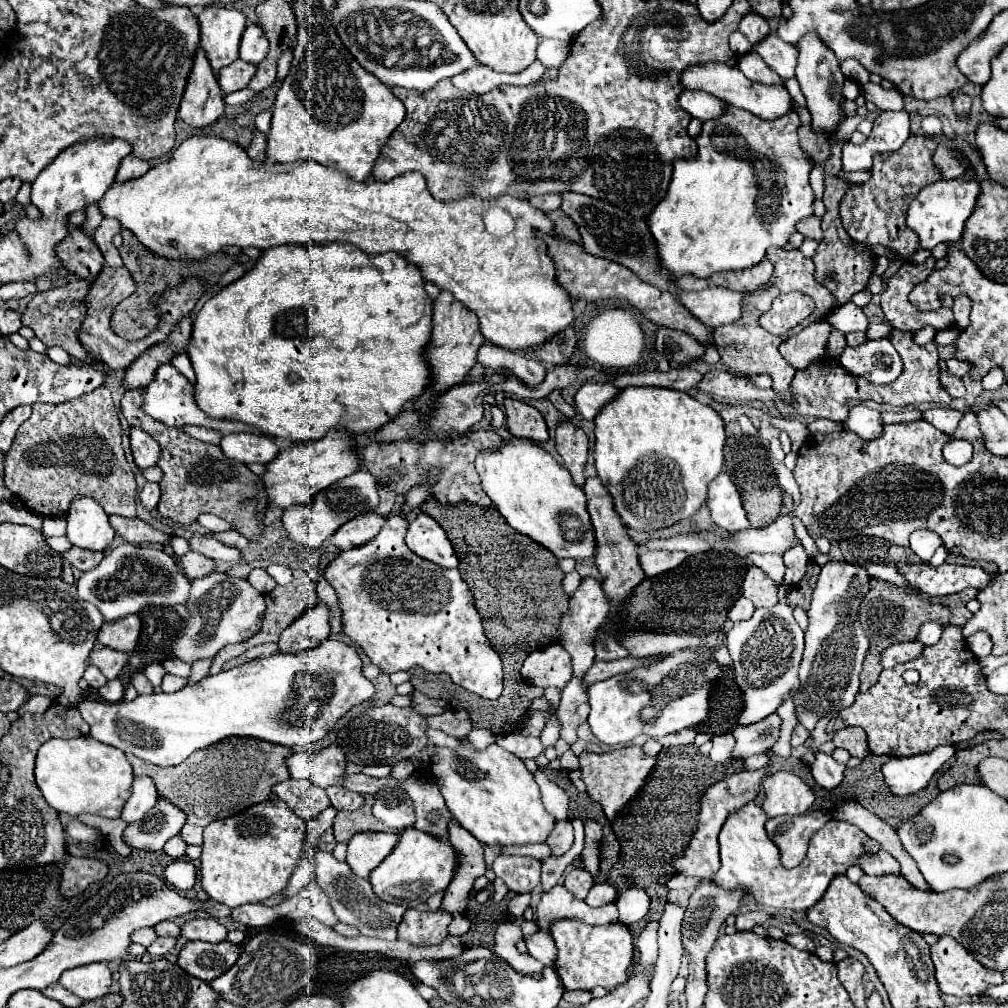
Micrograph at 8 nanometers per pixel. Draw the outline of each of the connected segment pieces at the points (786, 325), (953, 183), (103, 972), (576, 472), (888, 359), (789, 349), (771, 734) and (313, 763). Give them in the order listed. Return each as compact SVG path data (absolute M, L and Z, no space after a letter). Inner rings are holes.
M804 293L781 294L772 307L760 317L760 325L774 333L784 335L798 323L802 323L814 310L814 301Z
M940 179L932 185L926 185L918 197L910 203L908 209L908 227L918 233L922 239L922 249L932 249L938 243L946 241L960 241L964 223L972 215L976 199L980 195L980 181L978 179Z
M92 963L92 965L64 971L60 977L60 983L80 999L92 1001L110 993L112 973L106 967L106 963Z
M570 421L560 423L556 427L556 451L564 459L564 467L570 471L574 483L578 487L582 487L586 481L584 465L586 465L586 457L588 457L586 433Z
M868 339L858 347L846 347L840 355L840 365L848 373L878 385L892 383L902 371L900 355L888 339Z
M814 321L798 335L792 335L790 341L782 341L780 353L794 369L804 369L824 357L830 331L832 327L826 321Z
M774 713L756 725L736 727L732 733L736 739L736 747L734 747L732 757L746 759L750 755L766 753L768 749L772 749L772 745L778 741L780 723L782 723L780 717Z
M330 745L314 753L292 753L286 765L294 779L308 779L324 789L340 785L346 775L346 757L340 745Z

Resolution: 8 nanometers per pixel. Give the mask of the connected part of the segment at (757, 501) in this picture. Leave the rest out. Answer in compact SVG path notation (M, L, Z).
M748 435L730 437L724 445L724 461L726 461L728 473L732 475L732 481L738 485L750 525L760 529L776 521L782 509L782 489L778 485L774 467L770 463L768 445L764 445L764 441L760 441L758 437L748 437Z

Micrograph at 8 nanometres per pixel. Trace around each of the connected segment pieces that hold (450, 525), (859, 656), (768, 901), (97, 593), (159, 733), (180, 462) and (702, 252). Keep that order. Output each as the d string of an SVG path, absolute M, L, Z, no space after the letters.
M428 499L420 505L420 511L434 517L454 545L460 561L458 569L472 591L474 605L482 617L484 633L502 657L504 693L496 701L478 699L474 693L454 685L448 675L436 675L424 669L412 669L410 683L414 689L432 699L444 699L452 709L464 709L476 729L488 729L494 735L514 733L526 717L530 703L536 697L542 697L542 689L520 677L520 669L528 653L544 649L558 639L556 629L560 617L568 611L568 597L562 593L564 573L558 567L558 559L548 549L514 531L494 507L482 509L470 503L440 505L436 499Z
M828 561L826 565L822 565L822 571L818 575L814 593L812 593L812 603L808 609L808 629L806 629L806 649L804 649L804 659L800 665L800 689L794 695L794 705L796 705L796 719L798 723L802 723L808 731L814 729L814 725L818 723L820 717L824 715L838 715L840 709L850 707L854 703L854 697L858 693L858 685L860 685L860 671L862 671L862 663L868 655L870 649L870 641L860 625L858 619L858 609L860 603L864 601L868 589L870 589L870 575L864 567L860 565L852 565L846 561Z
M748 803L738 813L732 813L732 817L726 819L720 831L722 867L712 877L716 885L730 891L740 887L758 905L774 909L808 911L812 905L820 901L832 877L844 875L846 869L852 865L858 865L866 875L874 877L900 873L900 863L894 857L890 857L890 853L886 853L882 845L872 837L868 837L862 829L850 823L830 823L830 821L812 837L806 859L794 869L784 869L778 847L766 835L764 829L766 821L768 821L766 813L756 803Z
M118 545L110 549L94 569L80 575L76 585L78 597L96 605L106 623L136 615L146 607L188 605L190 597L190 579L184 577L178 563L164 549L140 545Z
M326 639L312 651L248 661L230 671L204 677L198 683L190 683L176 693L152 693L138 695L134 701L82 701L78 705L84 721L90 725L90 735L106 745L118 747L124 753L132 753L154 765L178 765L194 751L210 747L226 737L252 737L284 747L304 747L318 743L328 735L340 717L344 717L354 705L368 701L374 695L374 685L362 675L362 661L354 647L340 639Z
M138 389L124 393L122 415L132 427L140 427L150 433L162 449L158 461L158 467L164 473L160 481L162 497L158 503L162 517L168 517L180 525L190 525L198 519L198 515L214 513L230 521L250 541L260 539L264 533L262 517L266 509L266 491L258 475L254 475L244 463L224 457L218 445L192 439L180 427L168 427L162 421L146 417L142 409L142 393L138 393Z
M730 107L728 113L724 117L712 119L712 121L704 121L702 133L698 135L696 143L698 143L698 155L696 159L684 161L684 159L676 159L674 161L674 171L672 171L672 181L668 185L668 193L664 197L664 201L660 201L660 205L656 205L656 209L648 215L648 229L656 241L656 251L660 257L660 265L664 269L668 269L668 273L672 275L672 281L676 281L682 275L696 275L702 279L708 279L712 273L720 273L720 271L740 271L740 269L748 269L758 265L762 259L766 259L766 249L768 247L786 247L788 239L792 233L796 233L796 223L810 217L812 215L812 203L814 203L814 193L808 181L810 175L810 159L808 155L800 149L798 143L798 127L800 127L800 119L798 113L790 111L774 121L766 121L756 117L754 113L748 113L744 109L736 109Z

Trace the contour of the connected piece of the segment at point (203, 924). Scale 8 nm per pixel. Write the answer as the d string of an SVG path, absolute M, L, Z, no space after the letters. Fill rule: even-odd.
M194 919L182 927L182 935L190 941L198 939L208 943L220 943L220 941L226 941L228 929L216 919Z

